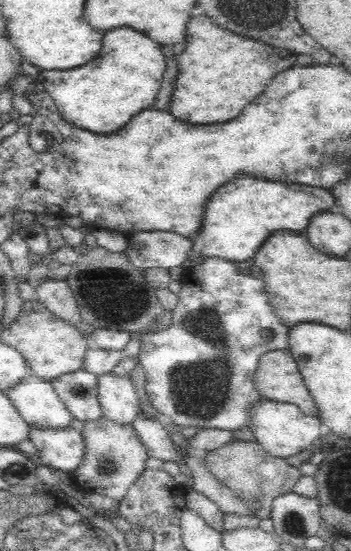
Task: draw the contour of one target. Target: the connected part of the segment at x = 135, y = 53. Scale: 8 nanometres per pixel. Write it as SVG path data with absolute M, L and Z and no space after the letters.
M119 27L105 32L101 52L88 64L69 71L40 70L38 80L44 91L53 98L56 108L65 121L93 134L112 136L123 131L133 116L138 116L139 112L143 112L153 104L153 100L157 98L157 92L161 88L165 64L167 62L165 62L165 54L163 54L160 44L153 42L142 32L137 32L132 28Z

